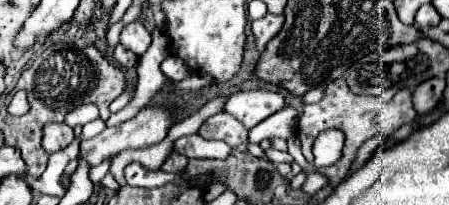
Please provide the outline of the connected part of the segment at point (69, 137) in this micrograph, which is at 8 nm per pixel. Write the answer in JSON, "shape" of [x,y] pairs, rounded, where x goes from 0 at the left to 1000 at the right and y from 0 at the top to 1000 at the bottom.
{"shape":[[[145,595],[107,600],[96,634],[96,722],[118,751],[143,727],[167,678],[165,639]]]}

